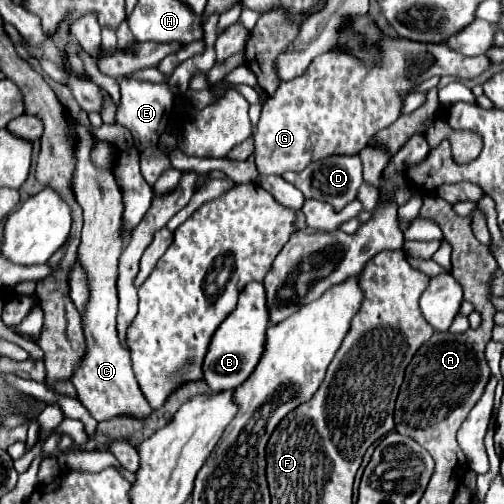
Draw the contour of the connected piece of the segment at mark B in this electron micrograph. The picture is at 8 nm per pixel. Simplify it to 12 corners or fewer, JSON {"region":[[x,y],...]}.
{"region":[[247,284],[205,364],[213,392],[235,390],[263,356],[265,288]]}

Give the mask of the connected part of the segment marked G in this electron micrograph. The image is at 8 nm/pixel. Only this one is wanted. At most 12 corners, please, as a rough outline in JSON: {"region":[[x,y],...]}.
{"region":[[379,40],[375,62],[317,56],[255,130],[259,174],[359,154],[431,76],[487,56]]}

